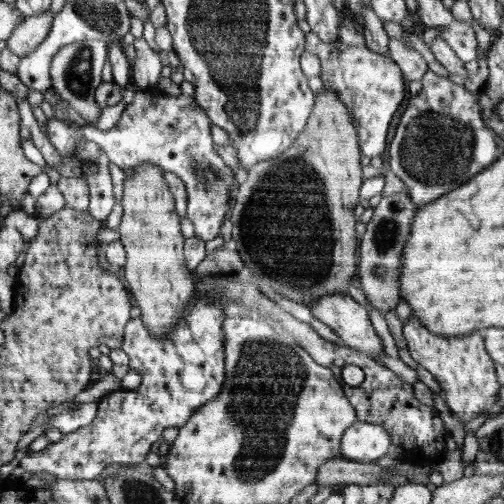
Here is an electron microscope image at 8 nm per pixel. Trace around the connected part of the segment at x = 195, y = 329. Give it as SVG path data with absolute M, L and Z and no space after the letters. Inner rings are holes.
M202 295L200 301L196 301L192 310L188 311L188 316L184 318L183 321L176 323L176 329L172 329L172 333L166 333L166 335L153 335L151 331L147 329L146 323L143 321L142 317L132 318L130 324L127 325L126 333L124 334L123 345L121 346L122 350L125 350L130 355L129 366L136 369L140 376L142 376L142 382L140 386L135 391L126 391L126 390L112 390L108 391L107 395L104 395L98 402L98 412L96 413L95 420L91 422L90 425L84 426L82 429L78 429L70 434L64 435L62 439L55 443L50 443L50 446L42 451L33 452L22 458L18 466L22 466L30 472L49 472L53 474L58 479L70 479L74 481L82 480L94 480L98 477L98 474L108 466L108 464L120 463L120 464L140 464L146 460L146 454L150 452L152 444L160 440L162 432L166 428L180 428L184 426L190 420L192 416L200 408L214 400L220 394L220 390L223 390L224 381L227 380L227 367L226 367L226 340L227 335L226 331L223 329L224 320L226 320L226 314L224 309L226 304L222 300L214 300L212 297Z

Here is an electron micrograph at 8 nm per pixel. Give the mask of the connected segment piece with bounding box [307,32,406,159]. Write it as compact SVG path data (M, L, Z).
M307 34L307 50L320 59L320 77L327 91L336 91L338 98L351 111L352 122L359 131L360 150L372 159L386 150L386 126L390 126L394 114L406 100L404 78L400 68L389 56L377 54L367 47L346 46L342 42L327 46L316 34Z

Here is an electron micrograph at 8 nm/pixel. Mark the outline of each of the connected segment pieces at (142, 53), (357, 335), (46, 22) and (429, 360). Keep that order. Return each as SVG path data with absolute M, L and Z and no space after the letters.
M144 39L135 40L136 60L131 66L132 86L139 90L155 90L161 77L164 62Z
M350 295L320 297L310 309L316 320L334 330L341 344L372 358L384 353L382 340L372 326L368 309Z
M45 11L44 13L26 17L19 22L18 27L8 38L7 48L21 58L30 55L36 46L42 44L50 34L54 21L54 14Z
M411 314L404 323L402 333L412 358L431 372L436 382L440 384L450 412L454 412L458 420L464 423L478 418L478 414L484 416L486 420L500 414L503 410L499 403L501 385L496 380L496 372L490 354L487 352L486 340L482 340L478 332L461 336L432 334L418 320L414 314Z

